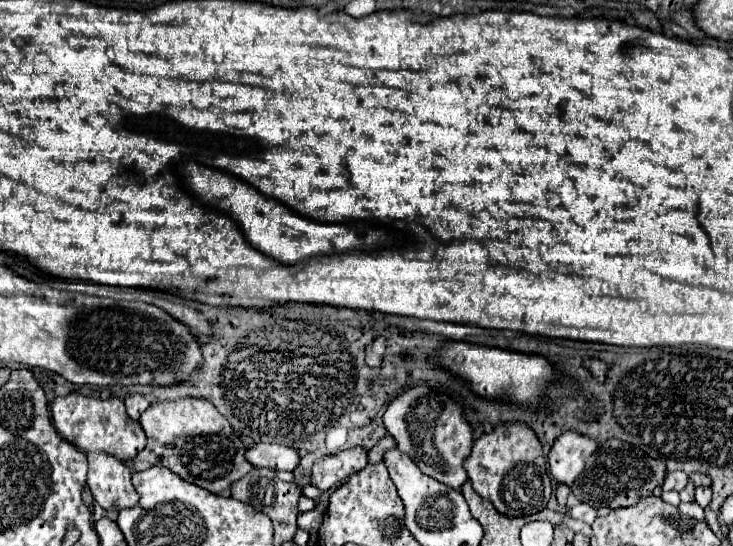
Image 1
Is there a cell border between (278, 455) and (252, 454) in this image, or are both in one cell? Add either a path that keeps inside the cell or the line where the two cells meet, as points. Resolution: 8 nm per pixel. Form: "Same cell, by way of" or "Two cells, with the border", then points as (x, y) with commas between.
Same cell, by way of (265, 451)

